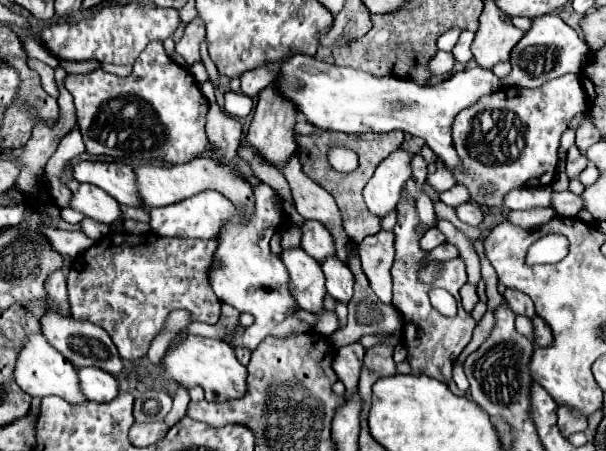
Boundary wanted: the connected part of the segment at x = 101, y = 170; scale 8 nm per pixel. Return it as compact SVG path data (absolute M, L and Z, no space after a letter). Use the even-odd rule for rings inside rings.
M81 160L73 164L73 178L77 182L95 184L113 196L119 204L139 206L137 190L133 184L133 170L123 162L91 162Z

